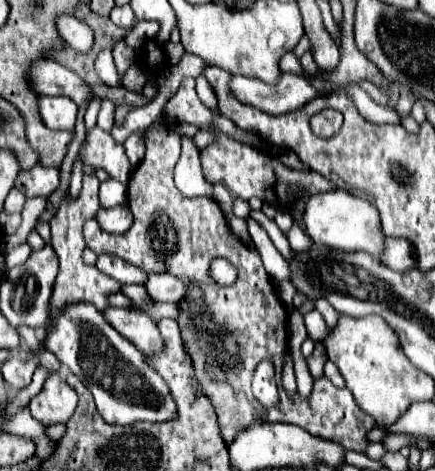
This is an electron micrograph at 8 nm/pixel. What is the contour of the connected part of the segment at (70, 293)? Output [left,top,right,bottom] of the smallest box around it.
[50,175,120,315]

